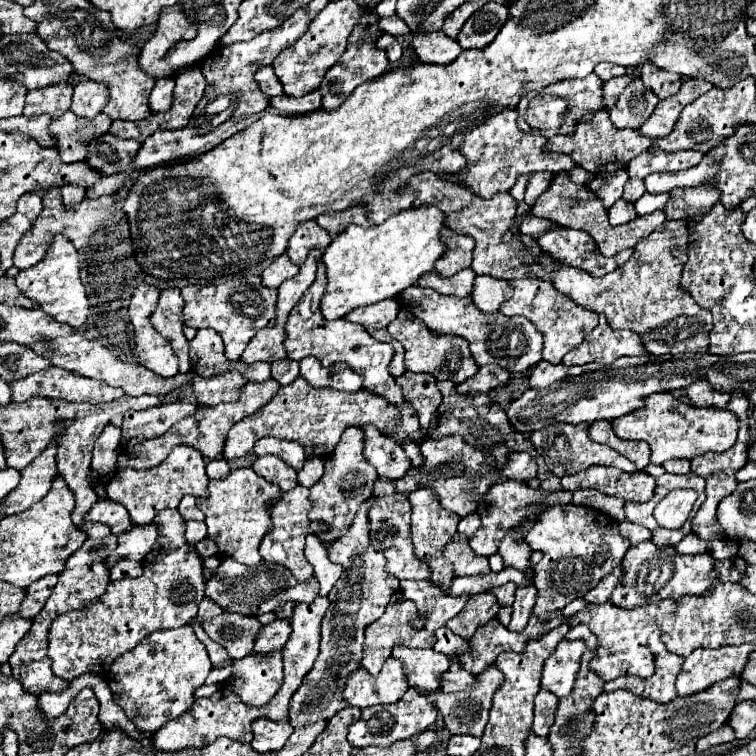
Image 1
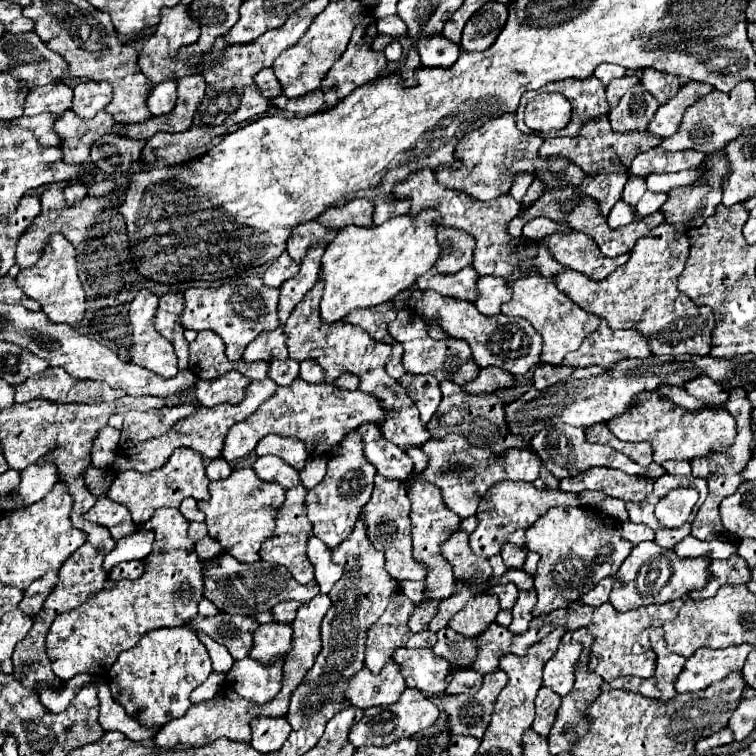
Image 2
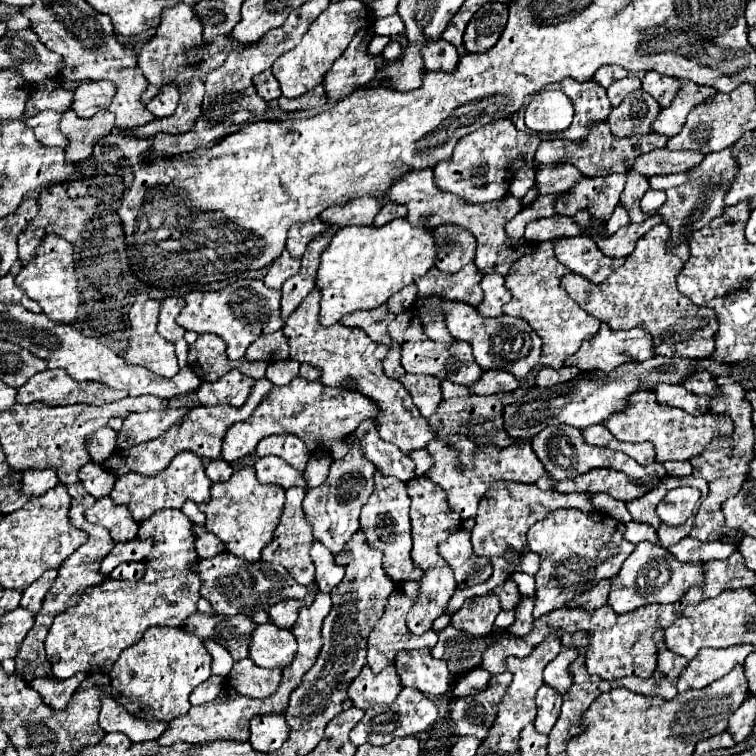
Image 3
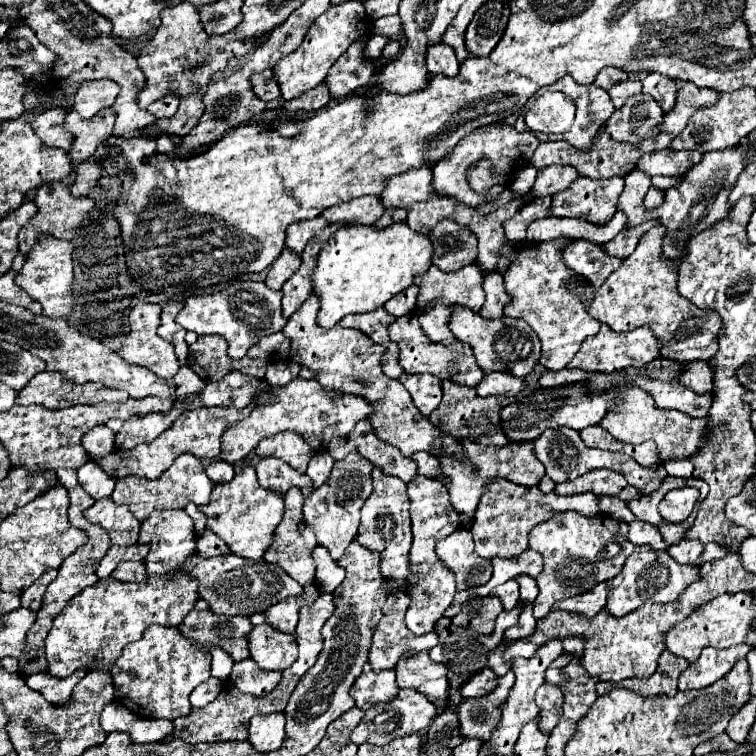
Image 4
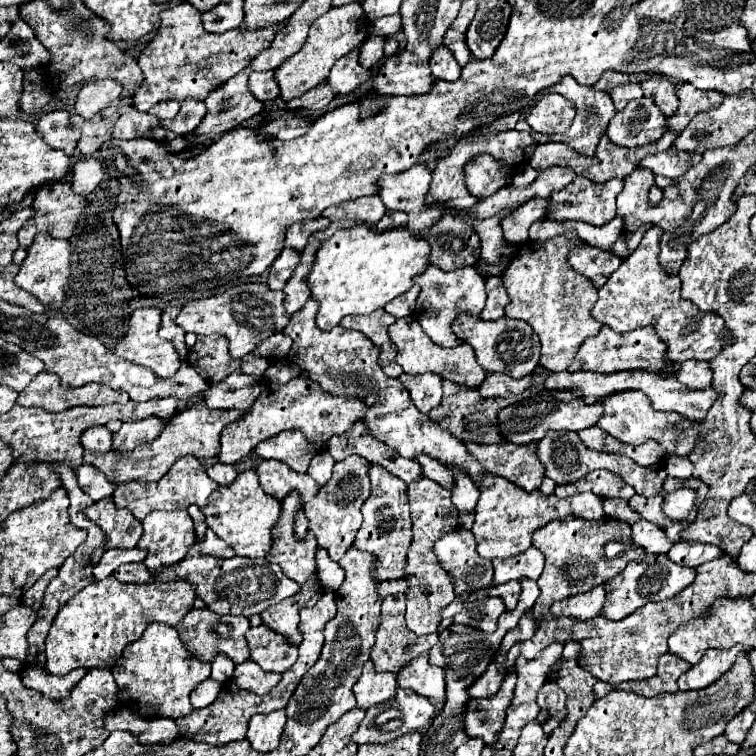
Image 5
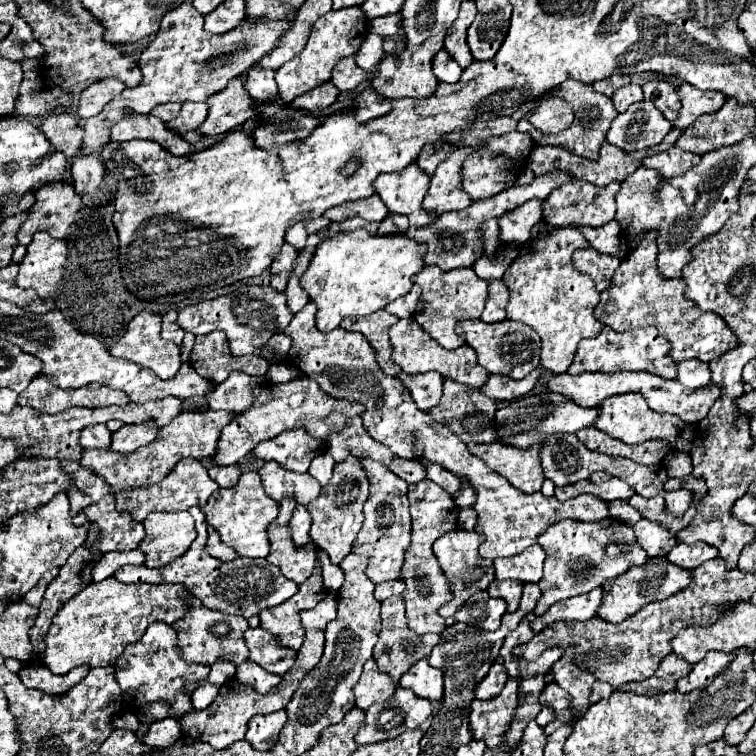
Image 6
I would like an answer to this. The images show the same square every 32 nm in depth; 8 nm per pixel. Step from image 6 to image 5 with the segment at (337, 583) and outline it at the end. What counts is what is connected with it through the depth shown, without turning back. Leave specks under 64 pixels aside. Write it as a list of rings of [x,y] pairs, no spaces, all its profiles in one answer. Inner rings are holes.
[[[324,548],[318,550],[316,554],[316,564],[318,564],[318,578],[322,582],[322,588],[326,592],[336,592],[340,588],[340,584],[344,582],[344,570],[330,560],[328,552],[324,552]]]

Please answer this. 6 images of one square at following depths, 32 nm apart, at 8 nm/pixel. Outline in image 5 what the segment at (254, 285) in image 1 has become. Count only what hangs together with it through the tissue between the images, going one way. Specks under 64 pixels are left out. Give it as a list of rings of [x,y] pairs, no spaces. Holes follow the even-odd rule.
[[[242,284],[226,290],[220,296],[188,302],[180,310],[176,324],[192,334],[212,334],[212,332],[224,334],[230,342],[230,356],[242,358],[254,352],[254,348],[262,344],[262,340],[286,328],[290,316],[286,316],[284,298],[286,298],[284,292],[270,290],[266,284]]]

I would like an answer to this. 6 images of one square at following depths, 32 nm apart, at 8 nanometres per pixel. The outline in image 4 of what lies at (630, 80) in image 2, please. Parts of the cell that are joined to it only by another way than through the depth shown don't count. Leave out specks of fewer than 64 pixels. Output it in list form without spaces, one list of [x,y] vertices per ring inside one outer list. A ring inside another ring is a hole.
[[[626,80],[626,82],[620,82],[620,84],[616,84],[616,86],[612,86],[612,88],[608,90],[608,94],[610,94],[610,98],[612,98],[612,102],[614,102],[616,108],[622,108],[624,102],[626,102],[630,96],[640,94],[640,92],[642,92],[640,80]]]

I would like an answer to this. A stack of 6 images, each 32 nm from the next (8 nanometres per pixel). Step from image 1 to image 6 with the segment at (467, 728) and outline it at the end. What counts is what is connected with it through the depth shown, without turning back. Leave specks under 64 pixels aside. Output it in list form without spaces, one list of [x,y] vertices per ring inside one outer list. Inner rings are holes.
[[[510,678],[502,694],[496,696],[496,700],[472,702],[470,724],[474,738],[484,740],[490,750],[494,750],[504,742],[504,734],[508,732],[512,718],[516,716],[518,706],[516,698],[518,698],[518,682]]]

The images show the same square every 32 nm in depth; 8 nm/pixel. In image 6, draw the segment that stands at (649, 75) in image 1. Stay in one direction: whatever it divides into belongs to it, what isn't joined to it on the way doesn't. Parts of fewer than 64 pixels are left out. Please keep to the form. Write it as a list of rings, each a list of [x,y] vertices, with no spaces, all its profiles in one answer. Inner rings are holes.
[[[652,80],[652,82],[644,84],[644,98],[654,102],[654,106],[664,114],[666,120],[674,122],[678,118],[682,104],[680,104],[680,98],[678,98],[678,94],[670,82]]]

